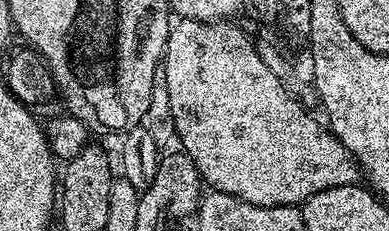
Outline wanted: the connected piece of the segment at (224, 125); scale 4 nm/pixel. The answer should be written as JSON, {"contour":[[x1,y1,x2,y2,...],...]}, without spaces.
{"contour":[[178,18,170,26,169,40,165,46,165,57,163,66,165,69,165,80,167,81,167,94,171,97,171,117,173,118,173,130,179,140,180,150,191,157,191,161,197,166,202,180,212,190,222,191,228,195,234,195,236,199,247,201,251,205,260,207,297,207,305,203,315,193,323,189,335,189,343,185,357,185,362,182,363,172,360,163,338,139,328,126,316,123,310,112,301,106,299,100,293,98,291,93,283,89,278,78,274,76,263,64,262,58,257,54,254,40,244,35,233,21,210,21,208,19,183,19]]}

